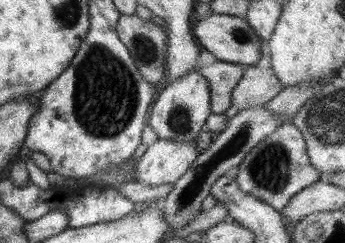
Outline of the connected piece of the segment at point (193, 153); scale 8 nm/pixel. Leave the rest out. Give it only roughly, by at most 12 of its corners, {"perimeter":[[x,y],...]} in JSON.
{"perimeter":[[158,139],[138,159],[133,179],[166,185],[198,157],[196,142]]}

